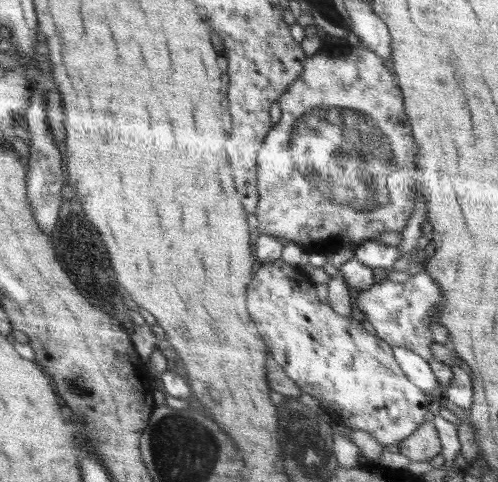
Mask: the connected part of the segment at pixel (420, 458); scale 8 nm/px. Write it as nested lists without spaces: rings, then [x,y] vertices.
[[[431,418],[398,442],[399,453],[408,457],[410,461],[423,462],[431,461],[441,454],[441,442],[438,431]]]

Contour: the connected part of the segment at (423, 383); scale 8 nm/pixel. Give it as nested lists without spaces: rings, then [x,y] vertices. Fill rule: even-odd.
[[[391,346],[391,348],[398,366],[410,382],[413,382],[430,397],[441,390],[440,384],[426,359],[406,347]]]

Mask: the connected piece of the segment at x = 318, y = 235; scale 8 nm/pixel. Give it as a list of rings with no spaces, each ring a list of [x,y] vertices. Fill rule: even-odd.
[[[360,44],[356,47],[356,66],[350,56],[326,56],[316,53],[312,58],[304,59],[304,68],[298,78],[290,84],[287,91],[278,98],[281,118],[272,127],[264,143],[257,152],[257,190],[259,202],[255,216],[258,218],[260,234],[277,237],[283,242],[295,243],[310,255],[320,252],[331,256],[342,247],[355,247],[365,242],[367,238],[375,238],[386,232],[402,232],[412,217],[417,202],[417,164],[415,163],[416,145],[412,136],[411,124],[407,114],[404,114],[403,94],[397,83],[397,78],[384,65],[384,57],[374,53],[368,47]]]

